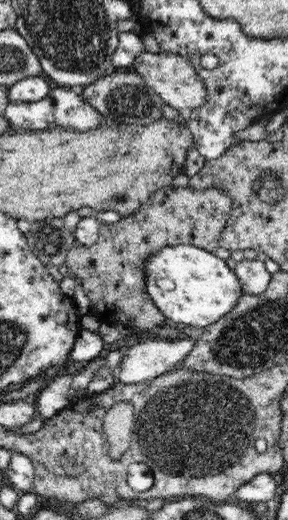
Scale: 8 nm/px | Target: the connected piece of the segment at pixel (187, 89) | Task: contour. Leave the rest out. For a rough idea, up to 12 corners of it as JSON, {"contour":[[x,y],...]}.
{"contour":[[170,52],[137,56],[130,69],[179,112],[208,104],[195,65]]}

